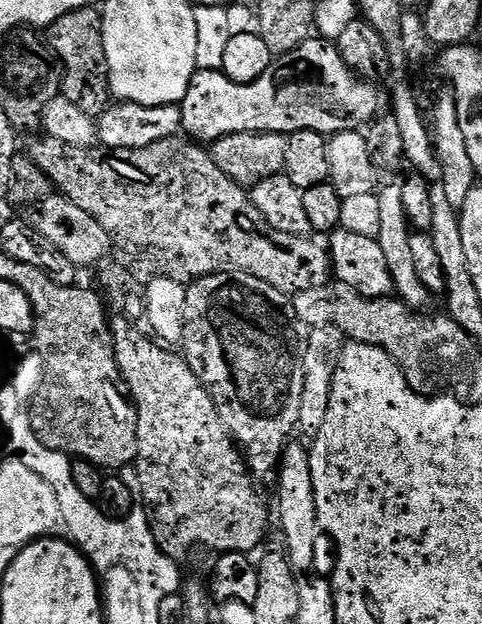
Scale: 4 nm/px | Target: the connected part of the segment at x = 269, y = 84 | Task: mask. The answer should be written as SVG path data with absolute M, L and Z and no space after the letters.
M312 38L301 42L297 50L272 59L271 64L257 78L248 84L234 84L219 70L199 70L191 79L185 98L181 101L183 109L182 131L199 142L214 142L223 136L238 132L276 132L290 134L301 130L313 130L324 134L354 132L370 125L380 115L379 92L374 83L360 78L341 58L338 47L332 41Z

